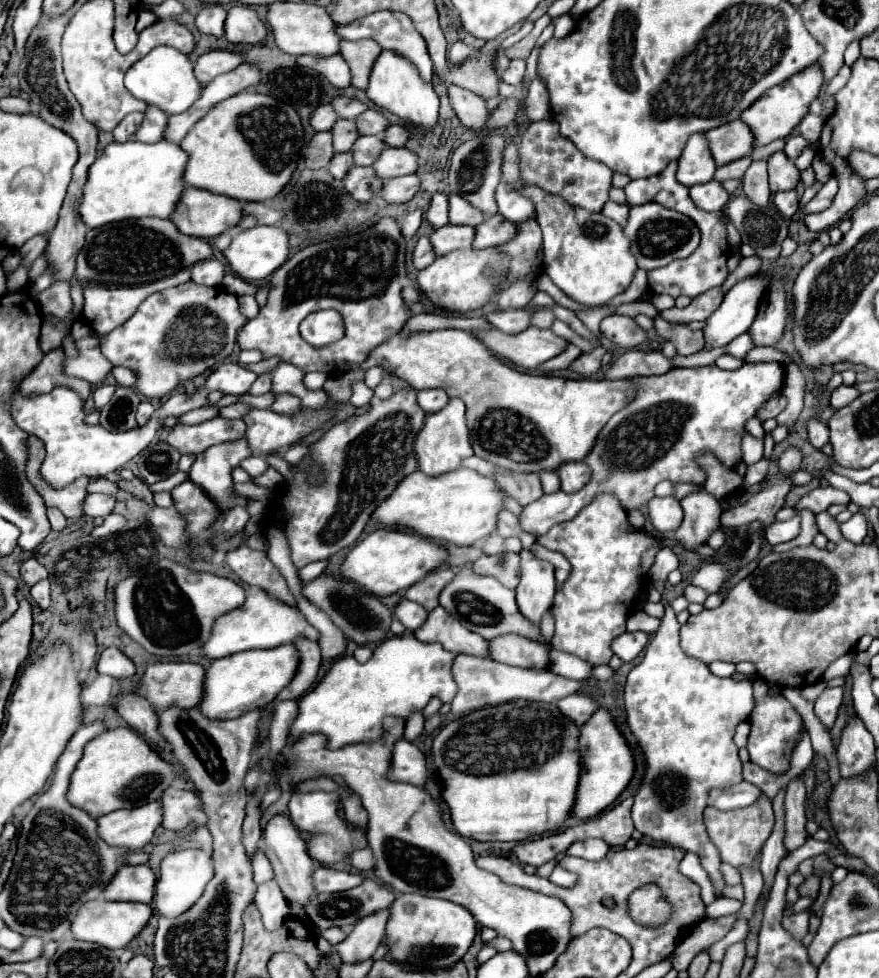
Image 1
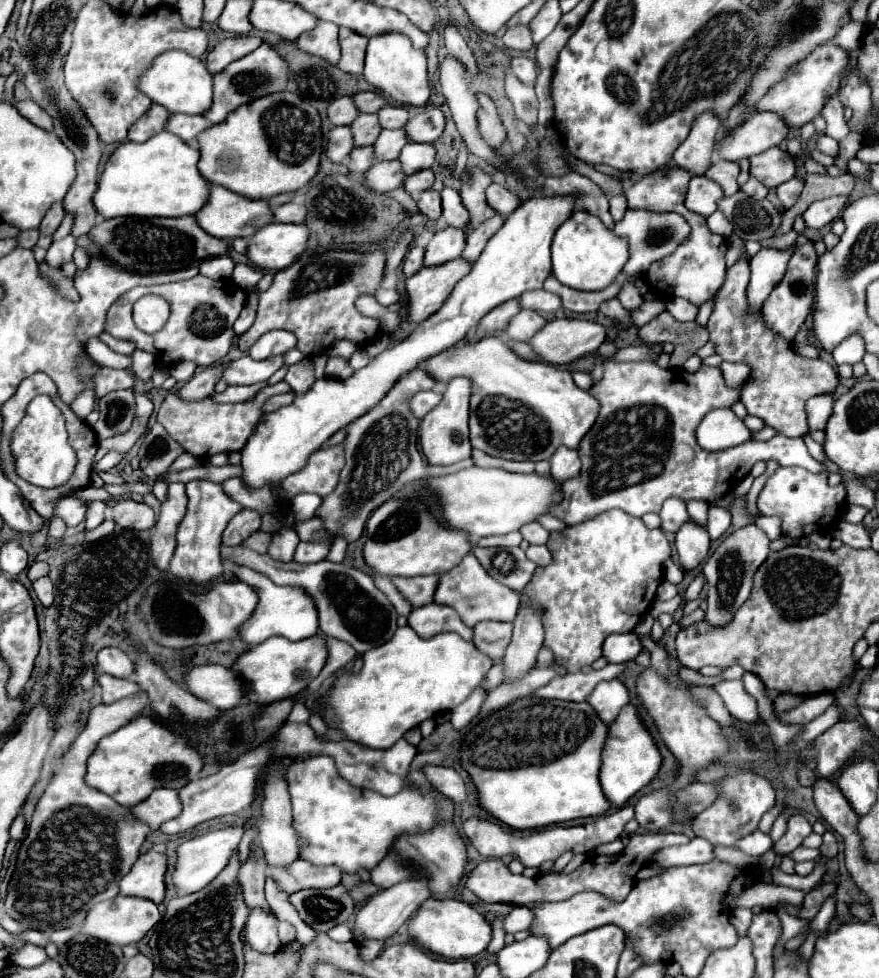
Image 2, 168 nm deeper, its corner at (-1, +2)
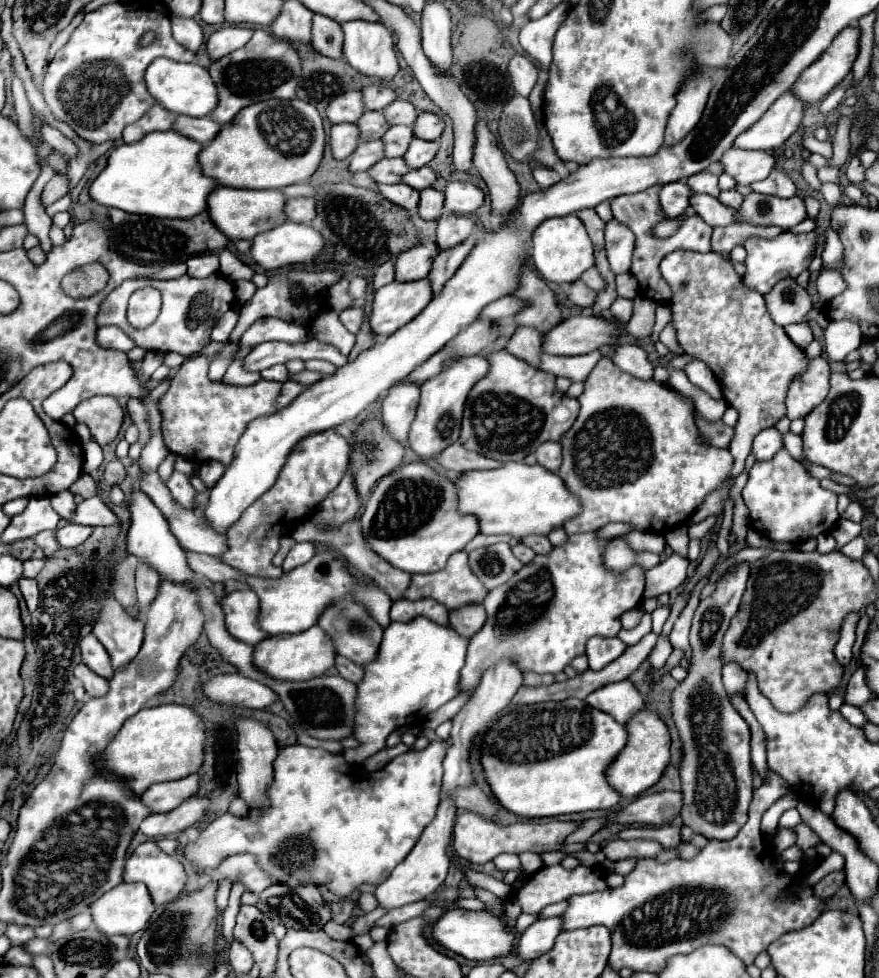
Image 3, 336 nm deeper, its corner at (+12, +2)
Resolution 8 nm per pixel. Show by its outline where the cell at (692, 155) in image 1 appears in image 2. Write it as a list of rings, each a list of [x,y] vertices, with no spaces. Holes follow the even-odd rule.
[[[707,112],[699,116],[699,120],[691,126],[687,140],[675,150],[673,162],[693,176],[703,176],[713,164],[713,148],[719,128],[721,122],[715,116]]]

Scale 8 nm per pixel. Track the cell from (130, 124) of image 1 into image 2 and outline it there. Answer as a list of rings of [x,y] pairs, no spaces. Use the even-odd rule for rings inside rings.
[[[151,104],[151,108],[145,112],[143,118],[139,118],[127,132],[127,140],[131,142],[145,142],[151,136],[159,134],[163,130],[163,124],[167,122],[169,112],[161,104]]]

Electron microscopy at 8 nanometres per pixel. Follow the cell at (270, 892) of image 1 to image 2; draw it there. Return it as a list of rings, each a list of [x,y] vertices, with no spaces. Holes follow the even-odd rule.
[[[253,908],[245,924],[245,938],[257,952],[277,952],[281,940],[277,936],[279,918],[265,908]]]

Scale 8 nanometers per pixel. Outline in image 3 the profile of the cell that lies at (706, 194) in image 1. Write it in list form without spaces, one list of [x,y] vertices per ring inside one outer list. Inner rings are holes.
[[[684,182],[662,186],[662,190],[660,190],[660,208],[662,208],[664,216],[666,218],[680,216],[690,206],[690,202],[688,202],[690,194],[692,194],[692,190]]]

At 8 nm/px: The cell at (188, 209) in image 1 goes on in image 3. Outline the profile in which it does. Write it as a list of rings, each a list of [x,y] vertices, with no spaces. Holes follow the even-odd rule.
[[[218,186],[208,198],[208,214],[214,218],[214,224],[230,240],[252,240],[260,232],[268,232],[286,222],[284,214],[286,196],[280,190],[238,190],[230,186]]]

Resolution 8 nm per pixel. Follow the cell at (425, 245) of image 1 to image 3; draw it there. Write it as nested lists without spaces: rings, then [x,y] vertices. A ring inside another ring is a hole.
[[[384,262],[372,276],[372,288],[378,290],[390,282],[394,282],[394,262]]]

